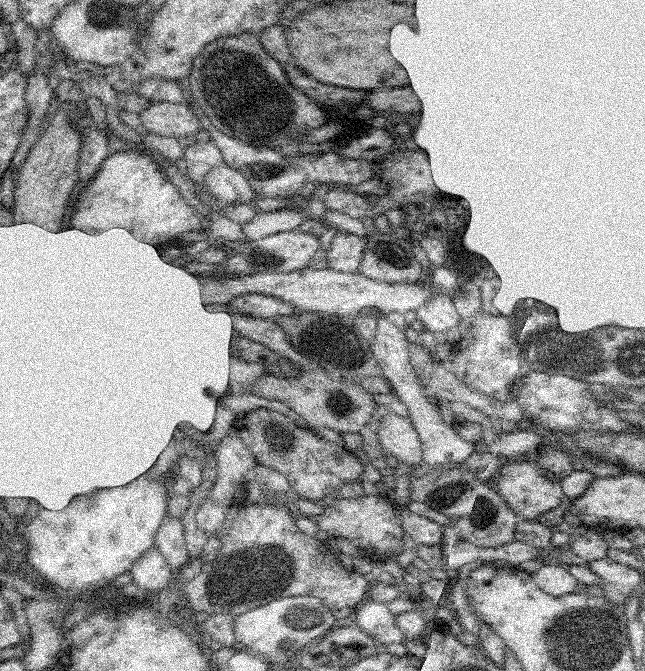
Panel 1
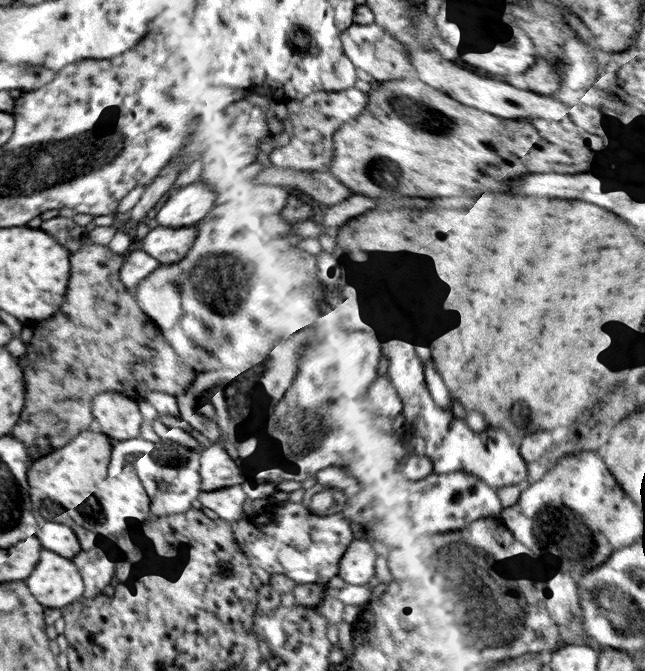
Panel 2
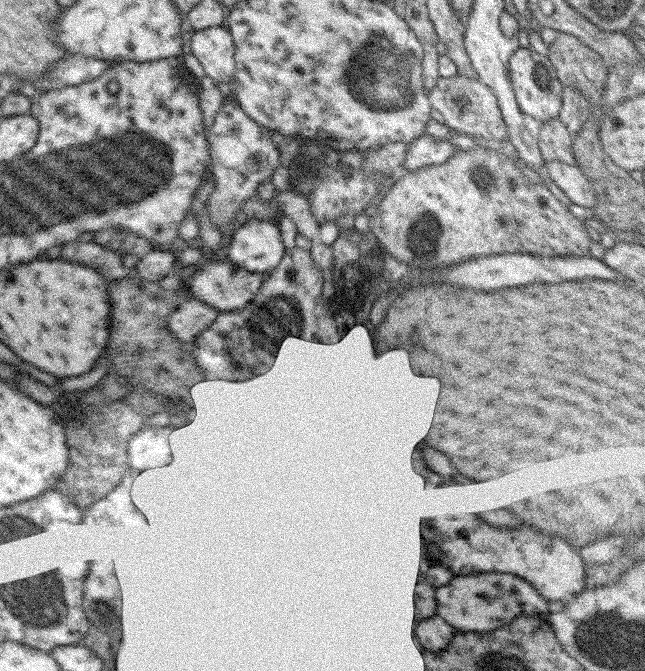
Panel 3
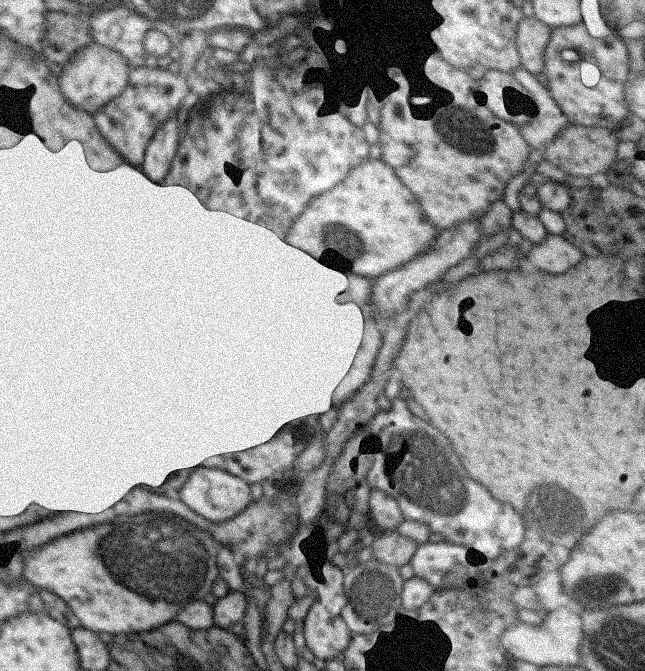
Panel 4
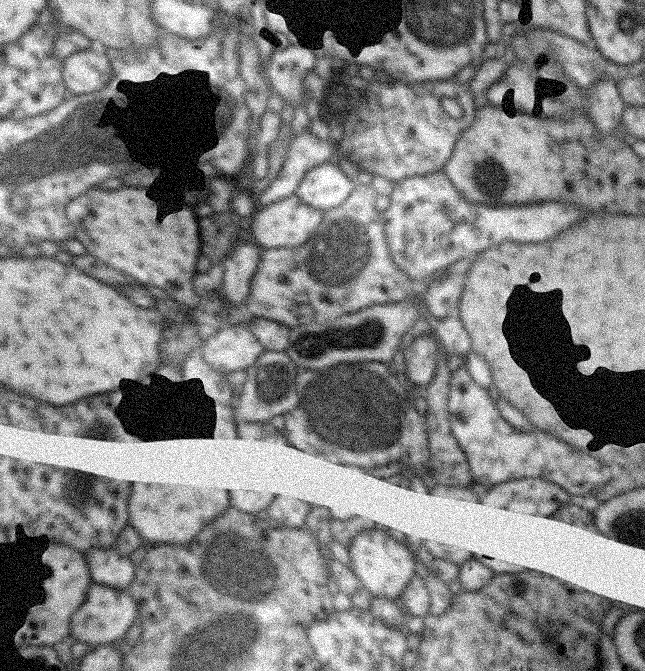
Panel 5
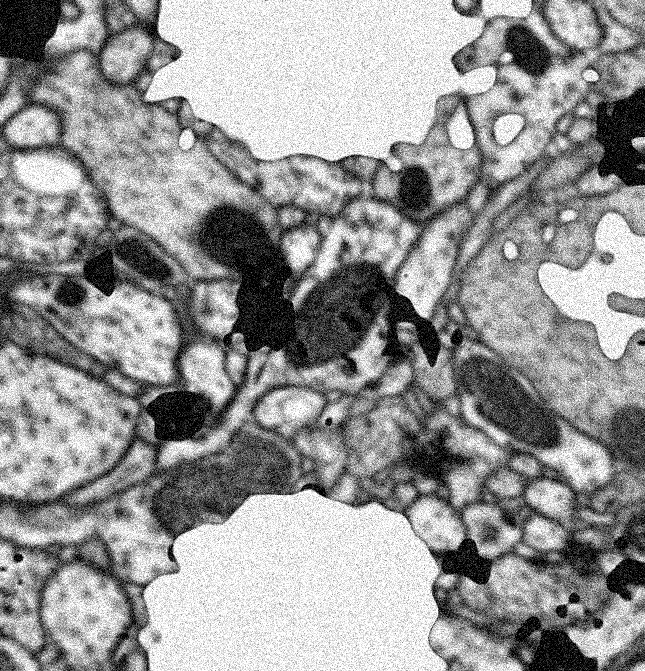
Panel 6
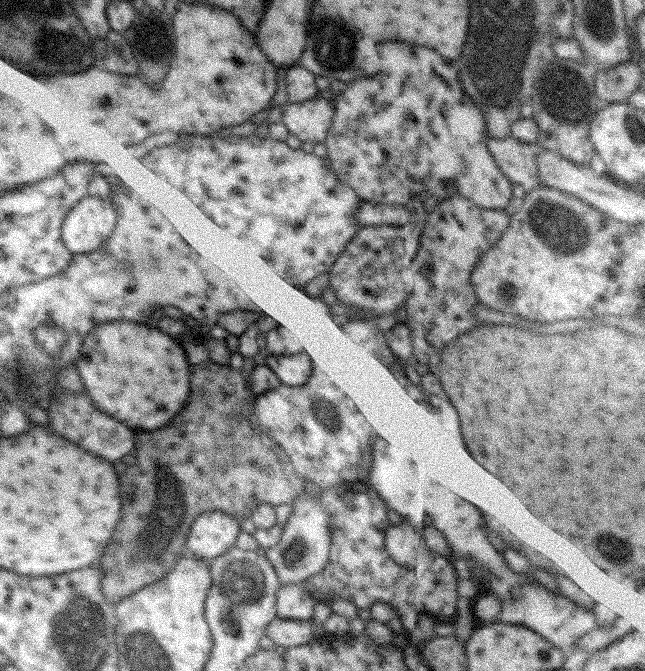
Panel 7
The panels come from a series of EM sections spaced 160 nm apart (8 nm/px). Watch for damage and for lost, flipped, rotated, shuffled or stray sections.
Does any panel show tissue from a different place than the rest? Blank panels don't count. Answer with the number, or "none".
1

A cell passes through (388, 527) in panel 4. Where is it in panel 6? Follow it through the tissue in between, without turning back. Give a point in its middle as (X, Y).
(382, 437)

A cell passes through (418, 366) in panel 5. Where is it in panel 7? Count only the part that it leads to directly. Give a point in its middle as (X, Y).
(404, 543)

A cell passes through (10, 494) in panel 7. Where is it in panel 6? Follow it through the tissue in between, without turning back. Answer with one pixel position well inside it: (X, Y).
(14, 417)

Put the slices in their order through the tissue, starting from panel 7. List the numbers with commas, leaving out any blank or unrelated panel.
7, 2, 3, 5, 4, 6

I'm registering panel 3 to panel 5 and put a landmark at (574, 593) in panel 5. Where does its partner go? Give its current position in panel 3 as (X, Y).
(542, 654)

